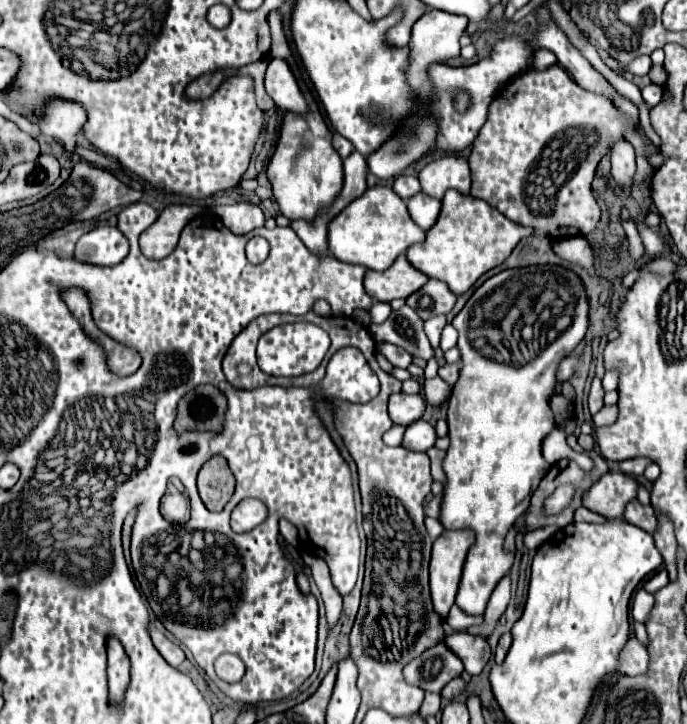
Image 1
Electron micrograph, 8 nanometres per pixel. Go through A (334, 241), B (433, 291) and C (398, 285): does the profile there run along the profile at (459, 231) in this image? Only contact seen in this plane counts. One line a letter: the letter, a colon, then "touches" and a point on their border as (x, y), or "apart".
A: touches (417, 242)
B: touches (446, 284)
C: touches (415, 266)

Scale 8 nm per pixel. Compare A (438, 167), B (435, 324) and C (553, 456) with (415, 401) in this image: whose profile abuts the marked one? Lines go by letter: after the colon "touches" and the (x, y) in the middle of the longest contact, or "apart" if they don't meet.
A: apart
B: apart
C: apart

